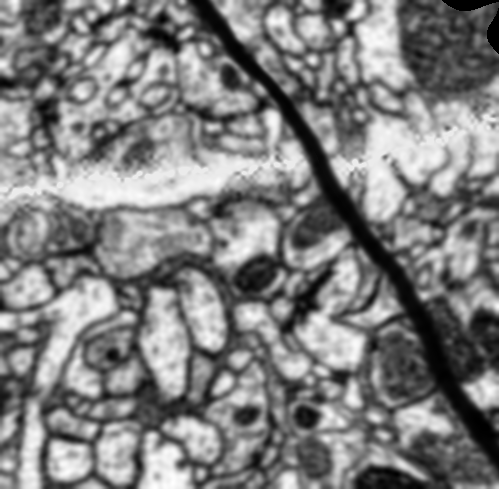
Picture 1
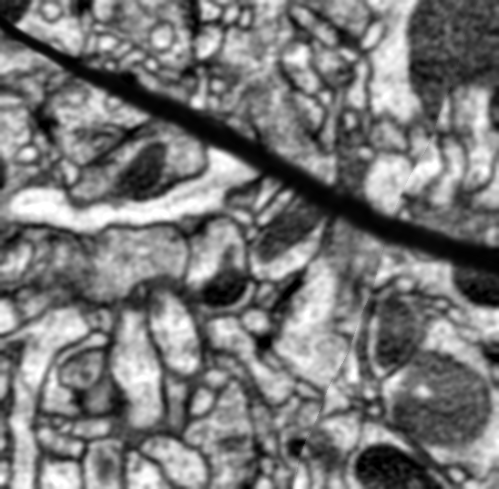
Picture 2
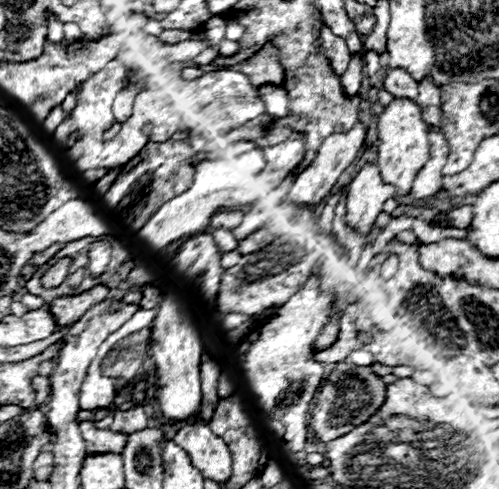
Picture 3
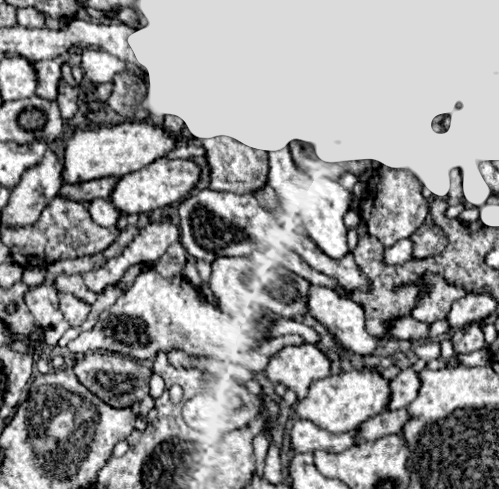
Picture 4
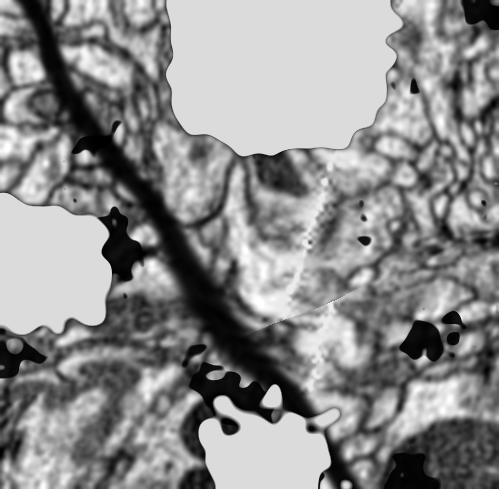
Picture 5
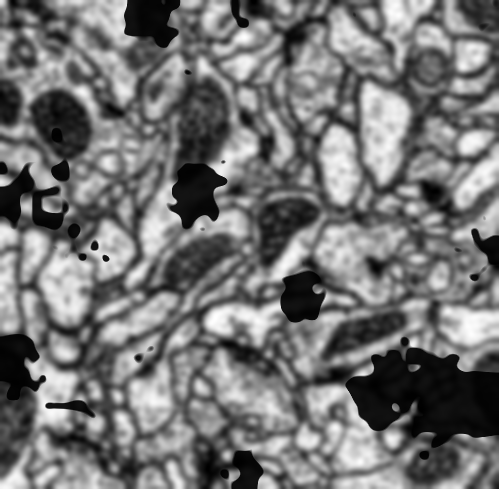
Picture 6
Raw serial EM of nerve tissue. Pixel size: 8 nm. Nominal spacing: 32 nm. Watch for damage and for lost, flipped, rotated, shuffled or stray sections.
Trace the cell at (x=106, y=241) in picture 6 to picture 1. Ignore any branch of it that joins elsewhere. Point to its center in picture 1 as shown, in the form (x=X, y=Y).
(x=383, y=198)

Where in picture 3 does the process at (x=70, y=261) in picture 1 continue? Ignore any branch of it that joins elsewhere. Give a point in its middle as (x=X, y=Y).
(x=68, y=310)

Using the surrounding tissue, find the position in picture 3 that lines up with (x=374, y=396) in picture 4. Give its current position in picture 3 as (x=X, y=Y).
(x=404, y=117)

